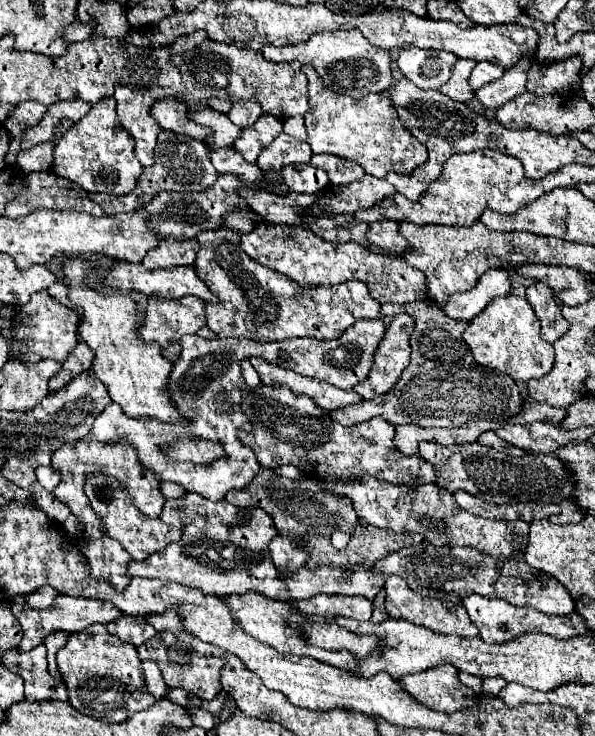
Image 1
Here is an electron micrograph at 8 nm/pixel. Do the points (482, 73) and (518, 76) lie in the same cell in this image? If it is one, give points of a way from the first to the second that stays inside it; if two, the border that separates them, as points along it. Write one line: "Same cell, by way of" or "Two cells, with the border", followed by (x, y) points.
Two cells, with the border (475, 93), (481, 89), (481, 86), (489, 85), (489, 82), (502, 78), (506, 71)

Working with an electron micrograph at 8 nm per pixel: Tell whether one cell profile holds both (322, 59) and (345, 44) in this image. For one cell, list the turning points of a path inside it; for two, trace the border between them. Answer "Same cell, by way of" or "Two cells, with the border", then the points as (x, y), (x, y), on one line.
Same cell, by way of (334, 54)

